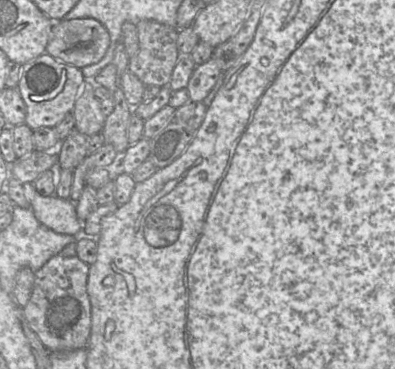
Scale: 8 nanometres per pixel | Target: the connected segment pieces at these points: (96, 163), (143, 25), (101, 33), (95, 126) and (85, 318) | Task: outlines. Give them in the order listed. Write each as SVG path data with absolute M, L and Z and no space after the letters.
M104 144L97 152L87 155L74 169L74 179L70 200L77 202L86 186L85 177L94 168L114 168L117 170L119 153L109 144Z
M142 20L136 28L139 49L129 58L128 70L145 86L169 86L179 56L179 29L153 20Z
M94 18L54 21L46 53L82 69L98 63L110 45L106 27Z
M92 80L85 81L73 109L75 128L87 137L100 134L106 120L95 96L94 85Z
M57 254L35 272L32 293L28 304L22 309L22 316L50 352L73 351L88 347L91 333L91 303L87 292L89 267L90 265L77 255L65 257Z

